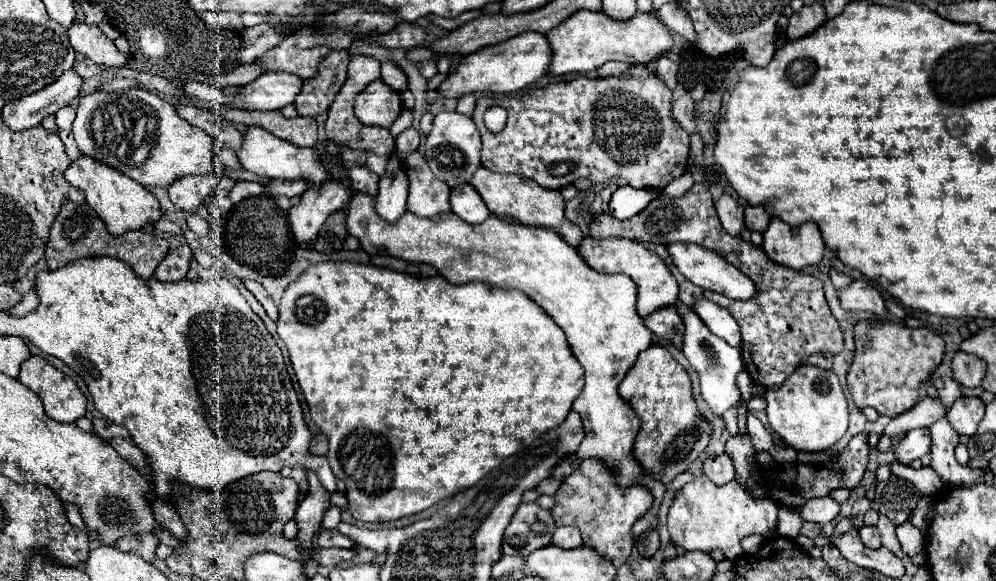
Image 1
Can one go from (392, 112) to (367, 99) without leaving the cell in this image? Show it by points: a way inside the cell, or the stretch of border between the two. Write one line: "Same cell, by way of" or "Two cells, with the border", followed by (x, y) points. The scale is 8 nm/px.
Same cell, by way of (380, 104)

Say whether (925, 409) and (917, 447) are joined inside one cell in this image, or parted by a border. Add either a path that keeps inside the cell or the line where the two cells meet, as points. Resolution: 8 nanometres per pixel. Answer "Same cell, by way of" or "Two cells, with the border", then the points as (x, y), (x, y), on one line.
Two cells, with the border (898, 440), (900, 438), (903, 438), (906, 434), (909, 434), (912, 430), (918, 428), (929, 428)

